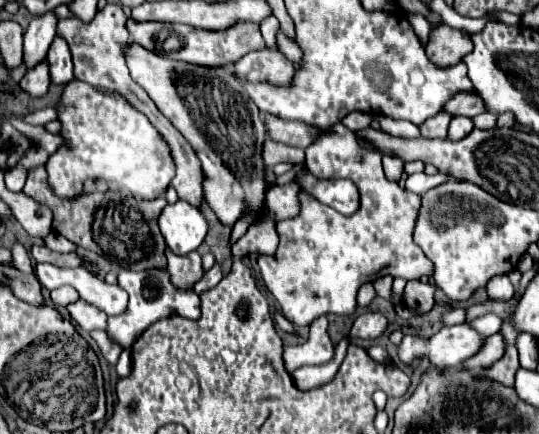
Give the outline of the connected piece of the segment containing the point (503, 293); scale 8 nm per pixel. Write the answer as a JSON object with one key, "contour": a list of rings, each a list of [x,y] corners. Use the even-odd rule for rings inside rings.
{"contour":[[[508,275],[497,276],[487,284],[487,294],[493,300],[509,300],[515,294],[515,288],[513,288]]]}

